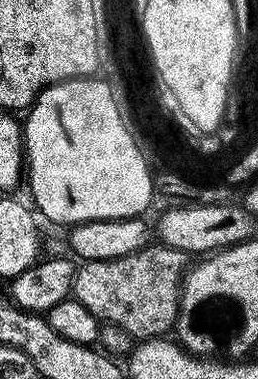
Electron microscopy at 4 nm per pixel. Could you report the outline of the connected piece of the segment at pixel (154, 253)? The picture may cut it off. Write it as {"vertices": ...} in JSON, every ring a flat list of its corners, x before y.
{"vertices":[[161,244,147,245,116,260,82,262,74,272,72,297,102,322,120,324,135,340,163,337,177,325,182,279,189,262,189,255]]}

